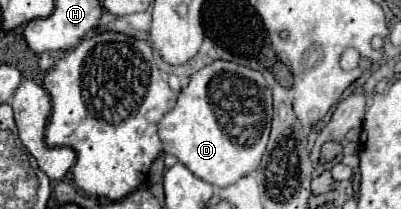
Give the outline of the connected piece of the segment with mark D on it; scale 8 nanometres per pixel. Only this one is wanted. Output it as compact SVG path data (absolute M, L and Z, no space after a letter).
M215 61L189 79L177 105L159 121L159 137L165 153L175 155L199 179L223 189L259 167L271 129L271 113L271 91L259 71Z

